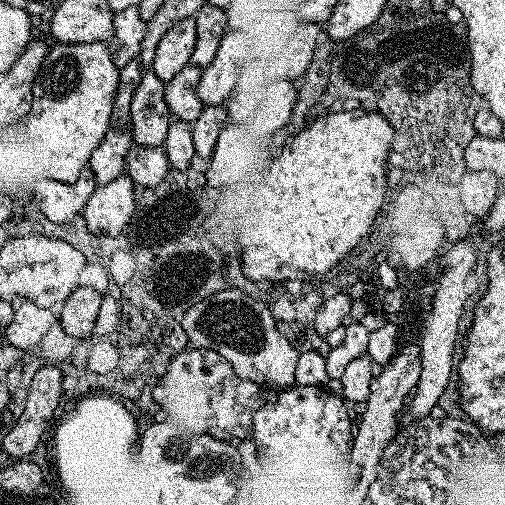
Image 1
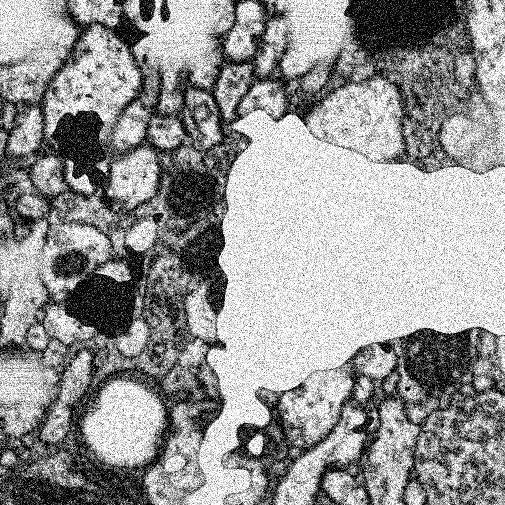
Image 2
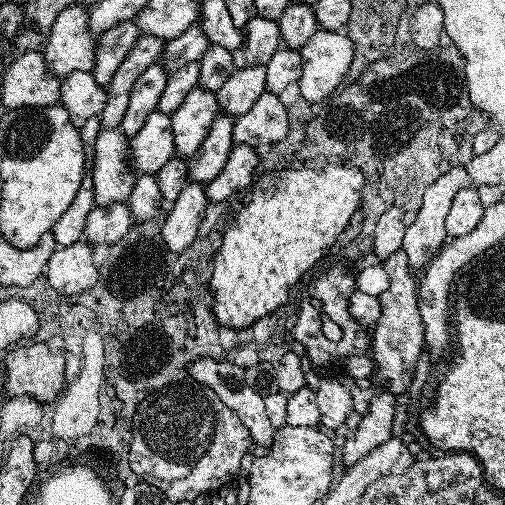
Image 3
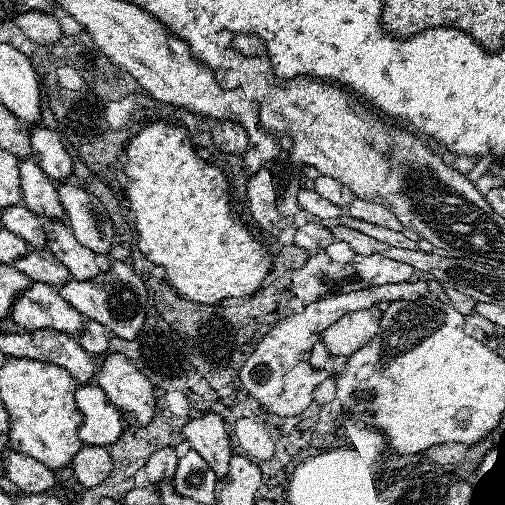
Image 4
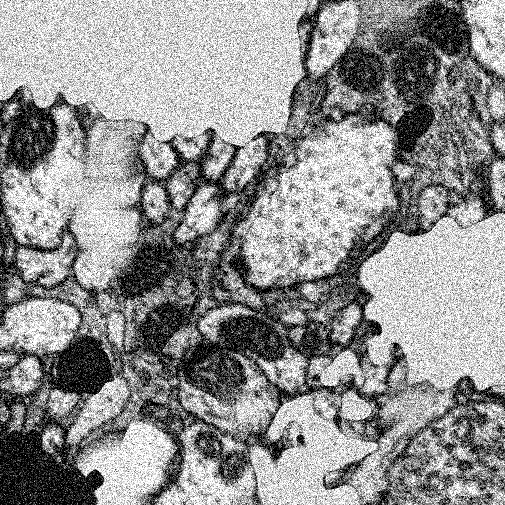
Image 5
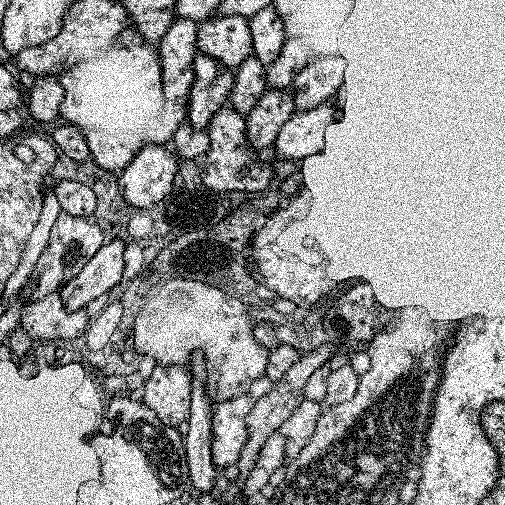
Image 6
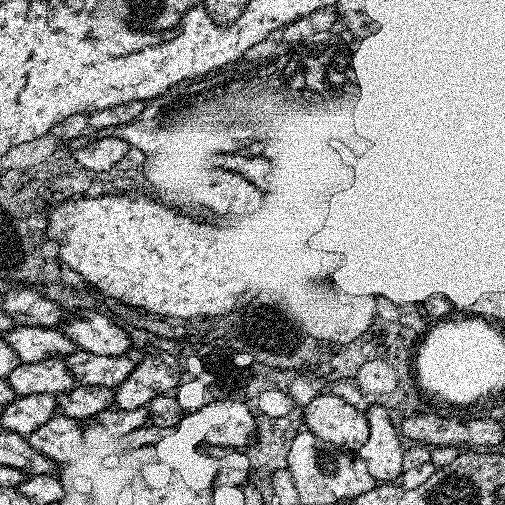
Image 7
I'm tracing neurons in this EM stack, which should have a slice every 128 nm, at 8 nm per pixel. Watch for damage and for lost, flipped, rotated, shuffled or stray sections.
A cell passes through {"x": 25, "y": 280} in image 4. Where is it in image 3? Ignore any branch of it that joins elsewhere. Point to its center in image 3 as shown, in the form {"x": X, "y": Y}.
{"x": 146, "y": 93}

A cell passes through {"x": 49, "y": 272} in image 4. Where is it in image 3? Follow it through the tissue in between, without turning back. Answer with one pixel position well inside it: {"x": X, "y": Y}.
{"x": 152, "y": 145}

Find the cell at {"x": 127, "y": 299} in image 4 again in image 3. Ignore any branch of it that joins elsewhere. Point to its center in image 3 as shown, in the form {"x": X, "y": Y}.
{"x": 146, "y": 199}

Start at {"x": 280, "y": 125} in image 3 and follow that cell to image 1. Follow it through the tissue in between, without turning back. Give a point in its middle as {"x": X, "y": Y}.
{"x": 299, "y": 50}

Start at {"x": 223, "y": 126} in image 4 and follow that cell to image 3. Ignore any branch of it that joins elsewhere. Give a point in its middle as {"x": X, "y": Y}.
{"x": 500, "y": 165}

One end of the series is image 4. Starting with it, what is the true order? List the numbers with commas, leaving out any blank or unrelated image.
4, 6, 7, 2, 1, 5, 3

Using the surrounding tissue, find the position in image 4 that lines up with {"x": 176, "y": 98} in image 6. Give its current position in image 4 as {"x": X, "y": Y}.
{"x": 64, "y": 358}

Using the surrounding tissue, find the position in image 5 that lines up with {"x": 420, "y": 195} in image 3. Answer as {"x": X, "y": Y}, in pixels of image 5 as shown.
{"x": 459, "y": 167}

